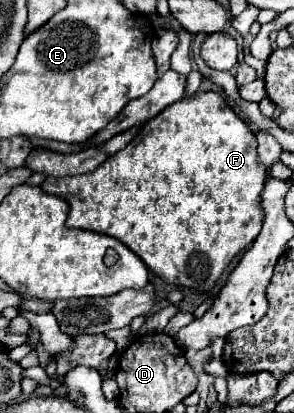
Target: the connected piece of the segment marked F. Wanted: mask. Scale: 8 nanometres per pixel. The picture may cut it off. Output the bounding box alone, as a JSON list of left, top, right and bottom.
[40,90,266,290]

